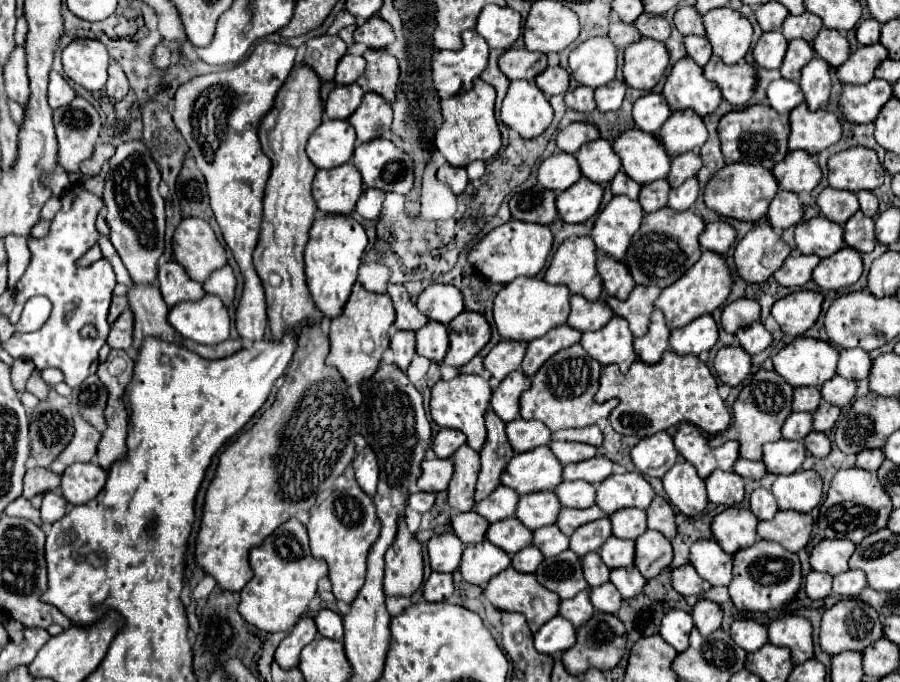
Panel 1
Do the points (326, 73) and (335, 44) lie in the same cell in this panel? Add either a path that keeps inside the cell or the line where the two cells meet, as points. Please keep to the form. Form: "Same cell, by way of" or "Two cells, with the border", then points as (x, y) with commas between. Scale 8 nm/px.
Same cell, by way of (331, 59)

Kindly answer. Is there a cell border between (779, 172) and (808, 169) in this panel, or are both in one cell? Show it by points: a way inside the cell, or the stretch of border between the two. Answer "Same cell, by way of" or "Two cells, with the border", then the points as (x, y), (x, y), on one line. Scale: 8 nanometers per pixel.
Same cell, by way of (799, 163)

